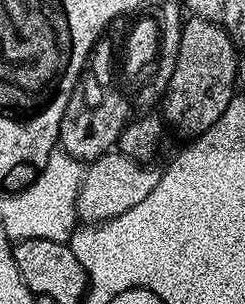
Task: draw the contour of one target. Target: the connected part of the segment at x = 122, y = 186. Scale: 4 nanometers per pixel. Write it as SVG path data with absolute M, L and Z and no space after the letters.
M105 152L98 160L92 161L84 173L84 180L77 198L77 219L86 225L109 221L117 215L127 212L131 206L143 202L151 190L155 190L155 182L159 182L161 168L149 162L127 158L122 152Z

